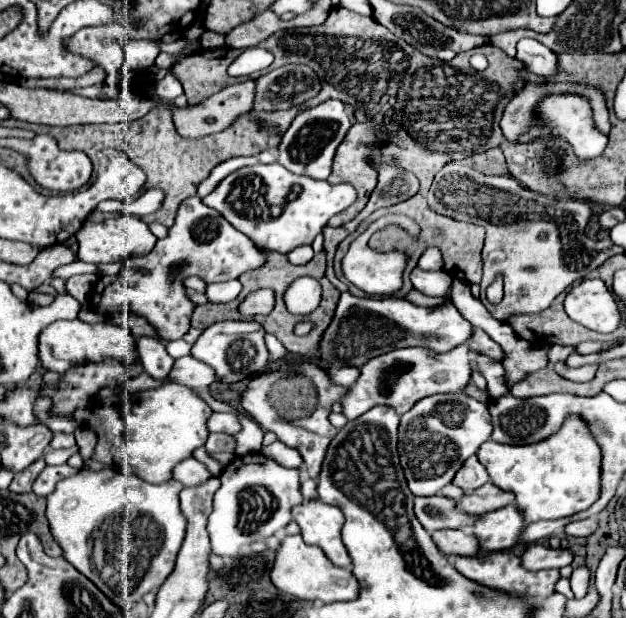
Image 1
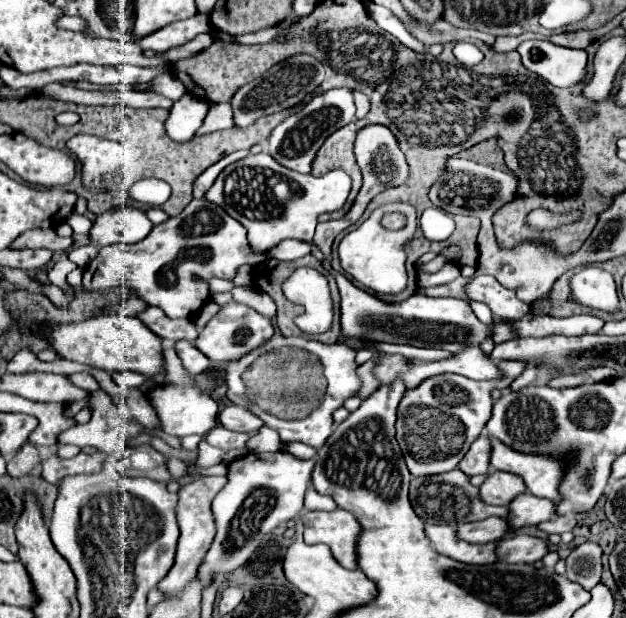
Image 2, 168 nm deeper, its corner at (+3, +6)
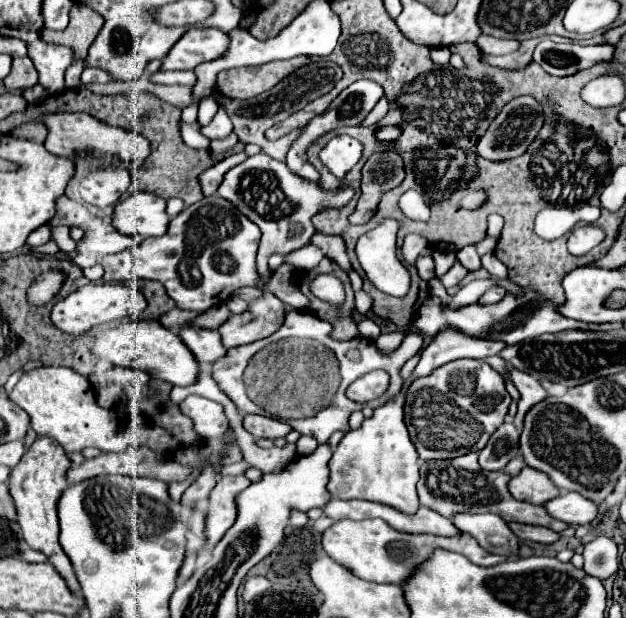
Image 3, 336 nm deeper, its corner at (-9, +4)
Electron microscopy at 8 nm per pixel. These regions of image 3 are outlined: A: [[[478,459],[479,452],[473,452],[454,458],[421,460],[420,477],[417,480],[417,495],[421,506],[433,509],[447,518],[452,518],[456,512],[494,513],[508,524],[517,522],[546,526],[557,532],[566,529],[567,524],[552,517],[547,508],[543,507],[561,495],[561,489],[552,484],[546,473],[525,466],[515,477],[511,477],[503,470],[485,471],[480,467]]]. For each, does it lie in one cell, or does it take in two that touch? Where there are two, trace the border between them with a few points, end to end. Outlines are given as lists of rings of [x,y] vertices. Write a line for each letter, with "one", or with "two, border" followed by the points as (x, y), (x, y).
A: two, border (511, 477), (507, 482), (507, 488), (517, 500), (524, 500), (542, 506)

